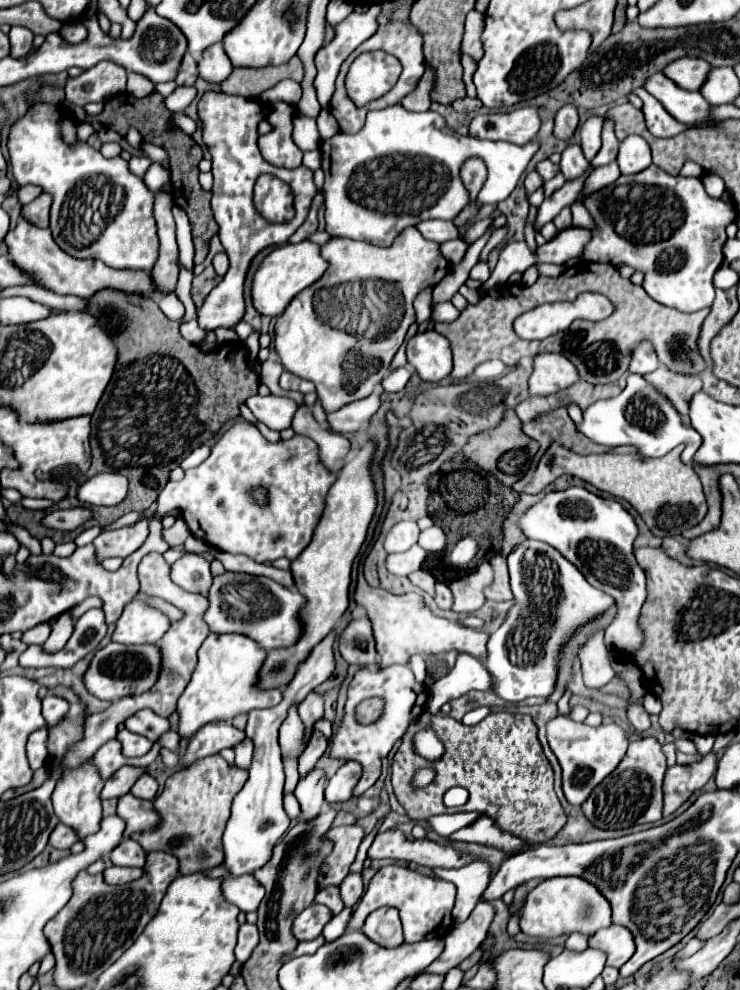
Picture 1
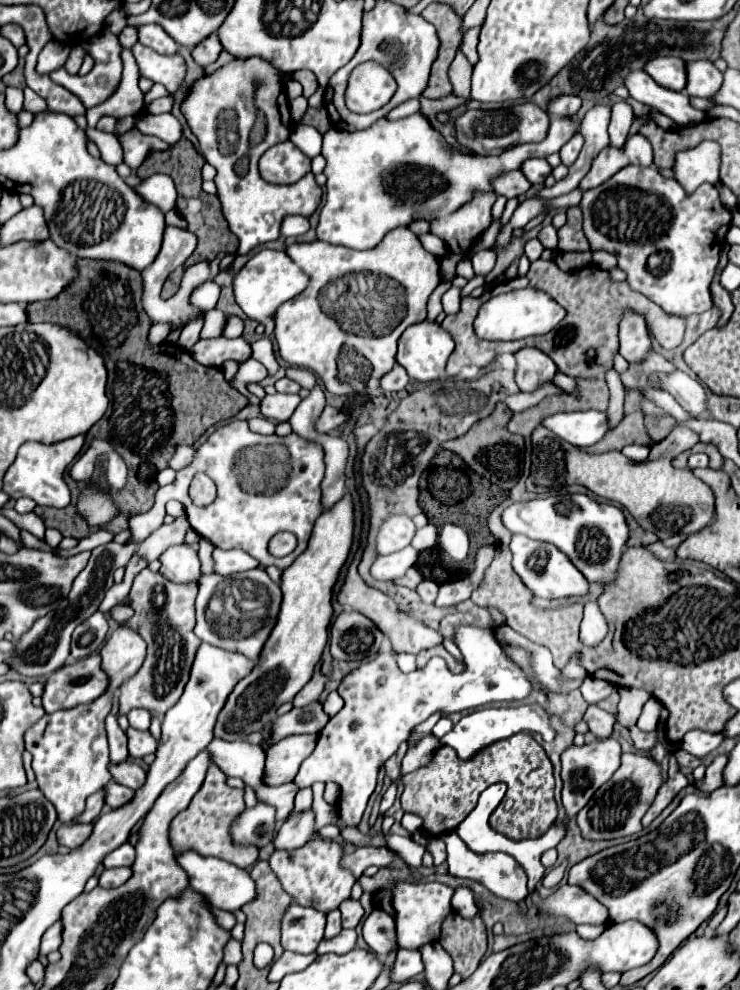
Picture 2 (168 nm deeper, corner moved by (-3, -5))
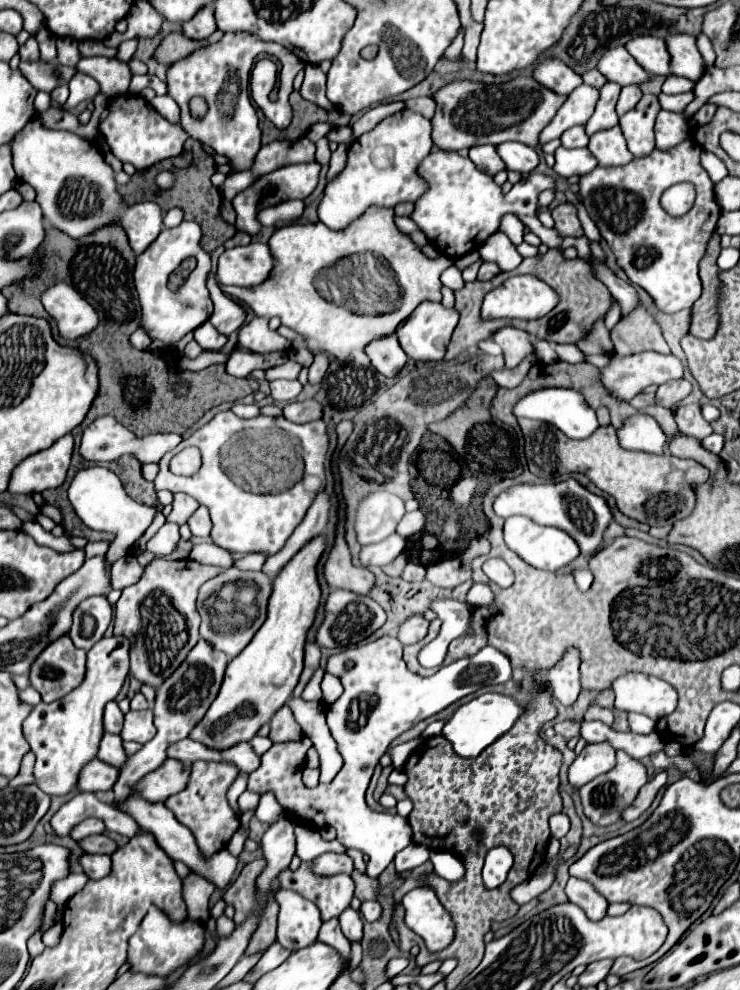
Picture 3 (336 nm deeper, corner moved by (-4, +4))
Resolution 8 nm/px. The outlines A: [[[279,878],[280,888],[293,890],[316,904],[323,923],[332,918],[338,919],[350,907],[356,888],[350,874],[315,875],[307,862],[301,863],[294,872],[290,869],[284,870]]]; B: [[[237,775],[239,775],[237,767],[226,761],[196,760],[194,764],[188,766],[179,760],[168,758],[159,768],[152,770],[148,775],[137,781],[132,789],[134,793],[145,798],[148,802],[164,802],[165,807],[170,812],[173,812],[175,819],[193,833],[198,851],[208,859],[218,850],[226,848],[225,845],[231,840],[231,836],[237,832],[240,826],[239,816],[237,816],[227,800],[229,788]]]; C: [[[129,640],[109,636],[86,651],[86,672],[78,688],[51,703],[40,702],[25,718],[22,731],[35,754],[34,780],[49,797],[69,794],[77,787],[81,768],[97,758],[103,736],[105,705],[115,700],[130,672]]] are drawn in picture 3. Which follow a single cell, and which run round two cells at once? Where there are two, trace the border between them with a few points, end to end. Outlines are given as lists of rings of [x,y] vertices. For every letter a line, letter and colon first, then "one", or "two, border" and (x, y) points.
A: one
B: two, border (191, 766), (188, 780), (184, 787), (171, 795), (165, 802)
C: one

